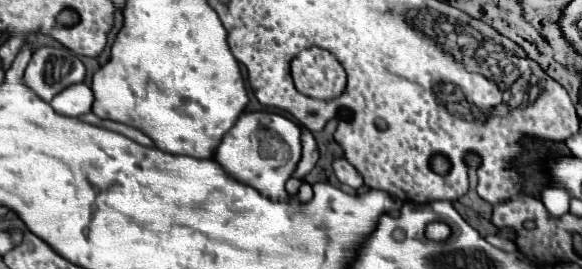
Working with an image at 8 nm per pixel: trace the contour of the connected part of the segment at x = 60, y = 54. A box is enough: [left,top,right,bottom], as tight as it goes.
[23,47,83,101]

